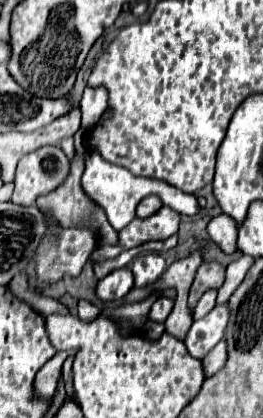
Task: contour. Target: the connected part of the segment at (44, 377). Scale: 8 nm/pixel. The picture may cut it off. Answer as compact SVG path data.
M77 350L58 352L52 358L46 362L46 366L36 374L36 380L34 380L34 394L42 400L46 398L52 398L54 390L56 390L56 382L58 382L58 376L60 376L60 370L62 370L63 362L69 356L74 356Z

